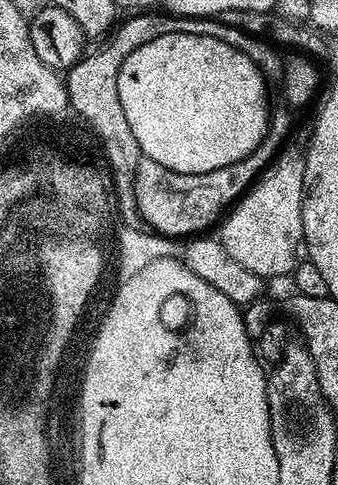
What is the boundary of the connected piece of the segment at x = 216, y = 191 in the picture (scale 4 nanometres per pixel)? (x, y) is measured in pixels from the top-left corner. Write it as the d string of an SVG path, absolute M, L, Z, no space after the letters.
M221 166L221 170L209 170L203 174L203 180L171 180L167 172L159 172L159 196L135 196L135 205L142 223L154 230L160 237L183 236L191 238L203 234L206 228L220 223L221 217L242 197L243 193L255 183L253 174L247 180L239 182L239 176L221 176L229 166Z

